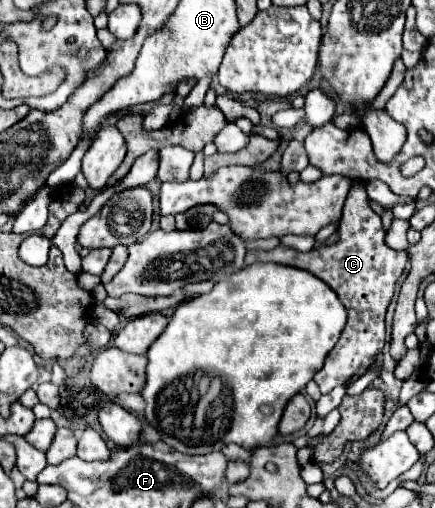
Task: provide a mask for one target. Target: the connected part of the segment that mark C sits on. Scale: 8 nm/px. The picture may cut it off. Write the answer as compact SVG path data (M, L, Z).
M354 184L350 188L338 234L340 234L340 240L336 244L318 246L306 254L286 246L278 246L270 252L254 250L246 254L246 264L276 262L276 264L308 270L310 274L324 280L338 294L340 302L346 306L348 322L346 322L346 328L342 330L338 346L330 350L322 370L314 374L314 380L320 386L322 394L328 394L332 388L340 384L352 384L354 380L358 380L368 370L374 356L384 348L386 308L394 296L394 284L402 276L406 260L408 260L408 252L392 250L386 246L384 242L386 230L382 228L380 216L370 208L370 200L368 200L364 184Z

